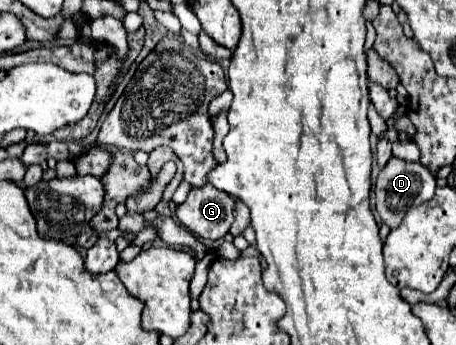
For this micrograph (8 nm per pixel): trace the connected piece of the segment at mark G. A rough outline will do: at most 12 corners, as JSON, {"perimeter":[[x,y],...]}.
{"perimeter":[[193,187],[175,215],[199,239],[217,241],[233,223],[233,197]]}

